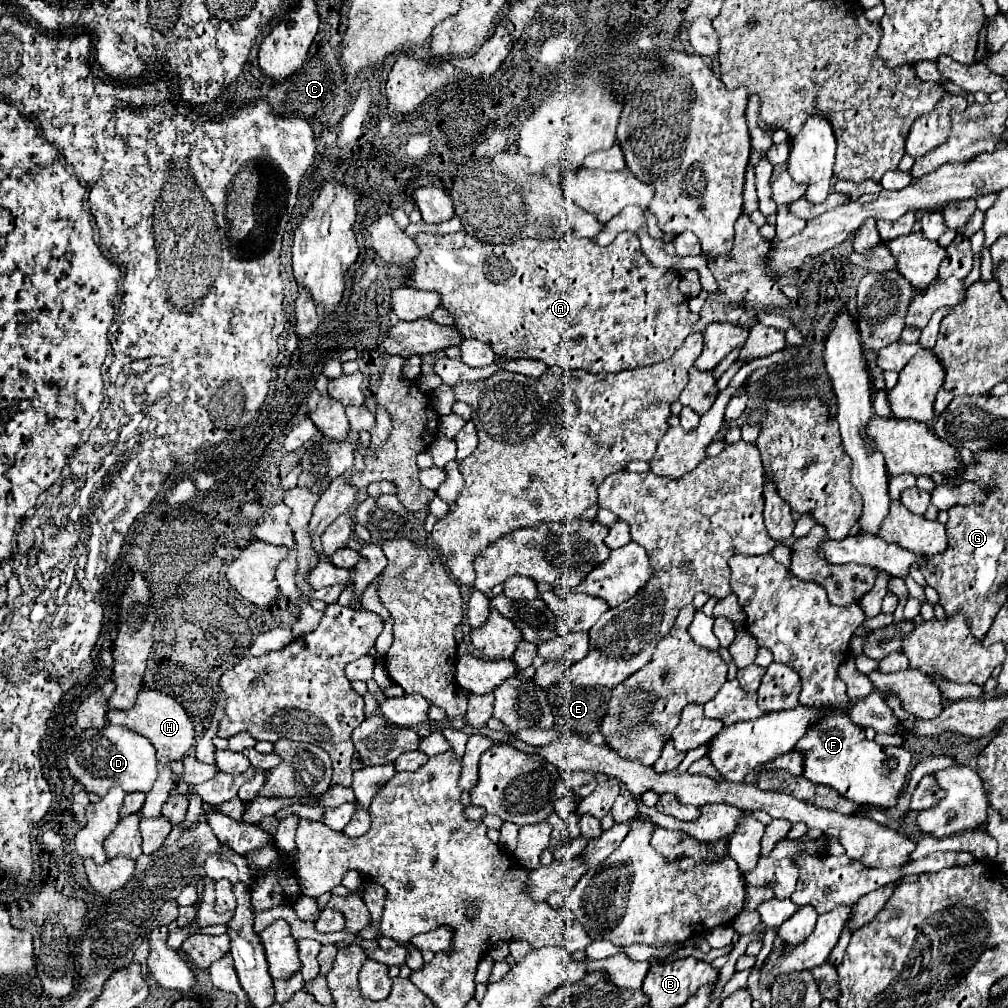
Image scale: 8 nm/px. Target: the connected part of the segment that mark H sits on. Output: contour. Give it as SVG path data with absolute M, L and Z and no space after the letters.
M140 690L138 700L130 710L110 710L106 716L110 724L122 724L138 734L144 734L156 748L160 768L168 768L170 762L186 756L195 743L194 725L186 710L172 696L158 690Z

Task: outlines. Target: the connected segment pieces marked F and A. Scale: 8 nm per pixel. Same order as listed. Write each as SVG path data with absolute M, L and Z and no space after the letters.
M846 714L826 718L798 742L796 750L804 752L804 776L814 784L824 784L840 792L858 806L876 806L882 810L896 808L910 778L912 754L898 746L880 746L864 736L864 728L854 724Z
M456 232L456 234L418 234L416 244L420 248L420 254L414 260L414 270L412 270L412 280L414 288L420 290L434 290L442 296L442 306L448 308L454 316L454 326L464 334L464 338L476 338L480 342L486 342L492 346L492 350L506 358L506 360L516 360L516 358L534 358L542 360L546 366L560 366L564 370L586 370L590 374L600 374L600 372L620 372L628 368L640 368L640 366L652 366L656 362L668 360L676 348L682 346L684 338L692 334L692 326L698 320L698 314L692 314L688 308L686 296L680 292L678 282L680 276L674 270L664 270L658 266L652 266L650 260L641 251L640 240L632 232L622 232L620 236L614 238L612 244L608 246L598 246L594 244L592 238L570 238L570 240L518 240L514 244L486 244L476 240L474 236L468 236L466 232Z

